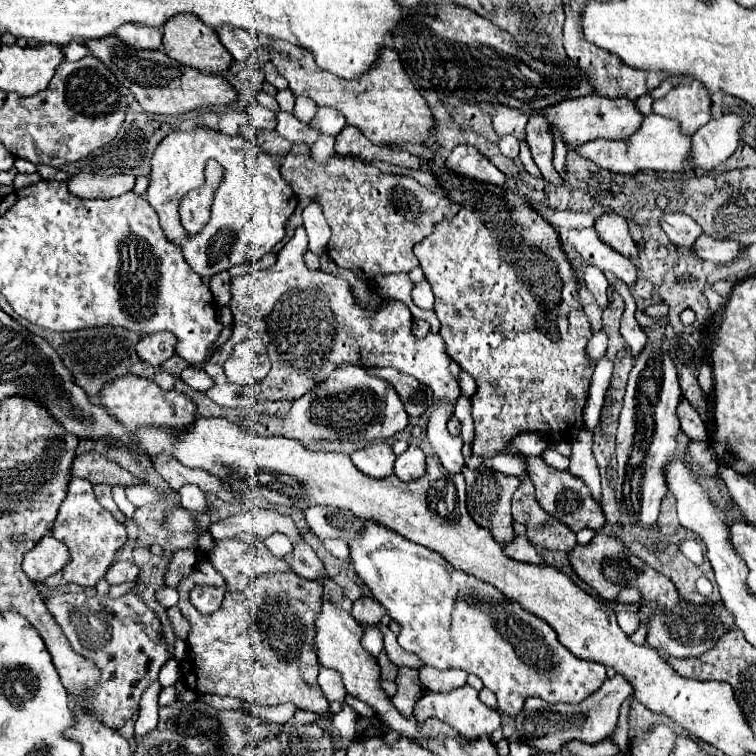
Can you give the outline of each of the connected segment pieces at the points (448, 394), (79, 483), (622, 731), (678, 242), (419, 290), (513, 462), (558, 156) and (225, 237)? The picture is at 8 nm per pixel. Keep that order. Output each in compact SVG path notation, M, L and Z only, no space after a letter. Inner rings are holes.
M303 226L295 230L295 236L285 244L285 248L279 252L277 262L269 270L261 270L257 274L245 274L231 278L231 302L229 308L233 312L233 334L225 342L225 346L217 348L213 358L205 364L205 372L215 380L215 386L207 390L205 394L217 402L223 408L251 408L259 404L261 400L295 400L303 396L307 390L313 390L315 384L325 380L329 372L333 372L341 364L355 364L355 366L391 366L395 370L401 370L405 374L415 376L419 382L431 386L437 400L447 400L451 404L459 398L459 384L449 372L451 358L445 352L445 344L439 333L429 333L424 338L411 336L411 312L403 302L397 300L385 300L379 310L371 312L361 308L351 290L349 284L333 274L325 274L321 270L307 270L303 256L307 252L307 232ZM247 338L259 338L267 346L267 354L271 360L271 370L267 378L255 386L243 388L237 384L231 384L223 372L223 362L231 356L231 350L235 344L247 340Z
M73 478L69 484L67 498L63 500L57 520L53 524L53 536L61 542L65 542L71 550L71 562L55 576L47 578L45 584L48 587L63 586L63 582L75 582L87 588L93 588L107 572L111 566L115 552L127 542L127 530L123 528L121 522L113 518L111 512L107 512L95 498L93 486L89 480L83 478Z
M630 696L627 700L625 700L625 702L623 702L620 709L615 736L613 737L615 744L619 747L621 752L626 752L629 749L628 718L630 705L633 700L634 697Z
M666 212L659 220L663 232L669 236L669 240L677 246L677 248L685 248L691 250L693 242L699 238L699 234L703 232L701 226L683 213Z
M423 280L421 284L417 284L413 288L413 302L417 306L433 306L435 296L433 296L433 290L431 290L431 286L429 286L427 280Z
M501 454L499 458L489 460L493 470L499 470L503 474L511 474L511 476L527 476L527 462L523 454Z
M555 142L553 164L555 164L555 170L561 174L561 178L565 176L565 156L567 156L567 148L563 146L563 142Z
M193 128L189 132L173 130L161 140L151 158L145 198L159 214L167 240L181 248L185 262L199 276L209 278L235 264L259 262L283 240L285 224L297 206L297 196L279 172L281 160L281 156L261 152L243 136L225 136L207 128ZM207 160L217 160L223 166L223 182L213 198L211 220L199 234L187 236L179 222L177 208L189 190L201 186Z

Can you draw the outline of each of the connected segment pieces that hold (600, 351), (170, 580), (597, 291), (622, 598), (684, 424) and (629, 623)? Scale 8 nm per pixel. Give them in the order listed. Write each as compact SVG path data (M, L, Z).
M599 330L597 334L593 334L593 338L589 340L589 346L587 346L587 352L589 352L589 358L593 362L597 362L601 356L605 356L605 350L607 350L607 334L603 330Z
M189 548L189 550L177 550L173 552L171 556L171 562L167 566L167 572L165 572L165 584L167 586L177 586L179 580L183 578L183 572L191 572L193 564L195 564L195 550Z
M585 264L585 268L583 268L583 274L585 274L585 286L593 292L593 296L597 298L597 304L599 304L599 308L603 310L603 308L607 308L607 280L605 280L605 276L603 276L603 272L599 270L599 268L595 268L595 266L591 266L591 264Z
M625 588L625 590L621 590L618 594L617 601L627 604L637 604L640 603L641 596L639 596L639 592L635 588Z
M683 398L679 404L679 418L681 418L681 430L695 442L699 440L707 440L707 428L701 422L699 414L693 410L693 406Z
M623 610L623 612L617 612L617 620L619 620L619 626L621 630L631 636L637 628L639 628L639 616L633 612L633 610Z

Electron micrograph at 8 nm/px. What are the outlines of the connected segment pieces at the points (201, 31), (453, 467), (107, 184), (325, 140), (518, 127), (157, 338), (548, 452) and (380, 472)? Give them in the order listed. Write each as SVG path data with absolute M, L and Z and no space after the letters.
M191 14L175 16L173 20L167 22L167 26L163 26L163 48L165 48L165 54L169 58L177 60L179 64L193 66L205 74L219 74L219 72L227 70L233 62L227 48L219 42L217 32Z
M435 402L435 412L427 426L427 440L435 454L439 456L443 468L451 474L457 474L465 468L465 458L461 454L463 440L447 432L447 416L451 414L451 410L453 410L451 404Z
M75 174L69 180L69 190L81 198L113 198L123 192L129 192L135 184L135 176L131 174Z
M321 134L319 140L311 146L311 156L313 156L315 160L327 160L327 158L331 158L331 156L335 154L333 144L335 144L335 138L333 138L333 136Z
M495 106L495 116L493 116L493 128L499 136L513 134L519 142L527 138L525 126L527 126L529 116L523 112L517 112L515 108L505 108L505 106Z
M157 332L147 334L141 338L141 342L135 346L141 360L145 360L151 366L161 366L165 360L169 360L175 354L175 336L171 332Z
M547 448L541 454L541 458L543 458L549 466L553 466L553 468L557 468L557 470L567 470L567 468L569 468L569 458L561 456L560 453L552 449Z
M373 442L365 446L363 450L357 450L351 460L353 464L367 476L371 478L387 478L393 474L393 462L395 454L391 444L387 442Z

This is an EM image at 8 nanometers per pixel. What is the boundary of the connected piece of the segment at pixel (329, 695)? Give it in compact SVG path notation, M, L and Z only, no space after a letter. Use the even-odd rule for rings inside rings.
M323 666L319 668L319 686L321 686L321 690L323 690L323 694L325 694L325 698L329 702L335 702L335 700L343 702L347 690L343 688L341 682L343 680L341 680L341 676L335 670L323 668Z

